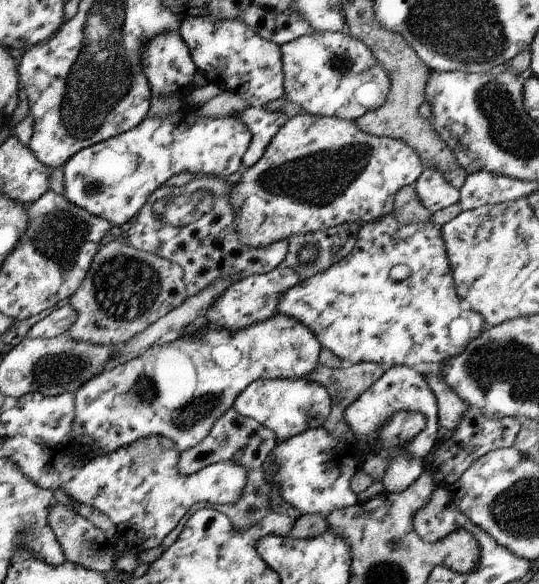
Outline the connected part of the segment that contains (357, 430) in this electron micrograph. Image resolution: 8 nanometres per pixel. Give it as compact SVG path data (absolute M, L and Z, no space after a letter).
M409 366L387 367L386 372L343 413L344 420L352 429L357 442L373 444L376 441L375 438L378 437L377 433L380 428L397 412L419 412L426 419L425 429L422 429L404 445L406 453L419 459L431 453L438 441L437 395L428 387L428 380Z

